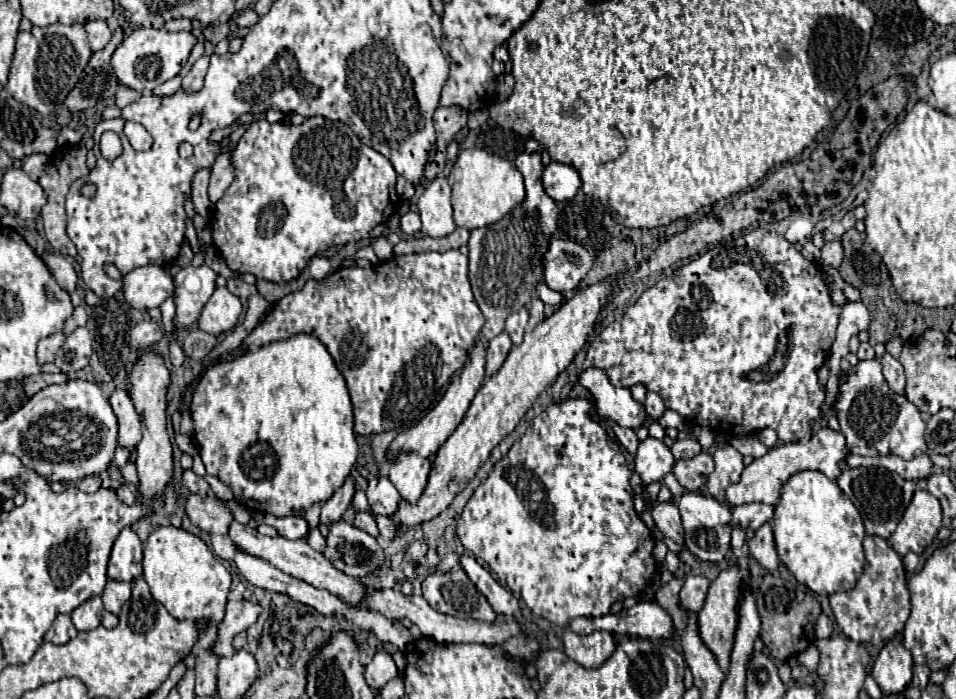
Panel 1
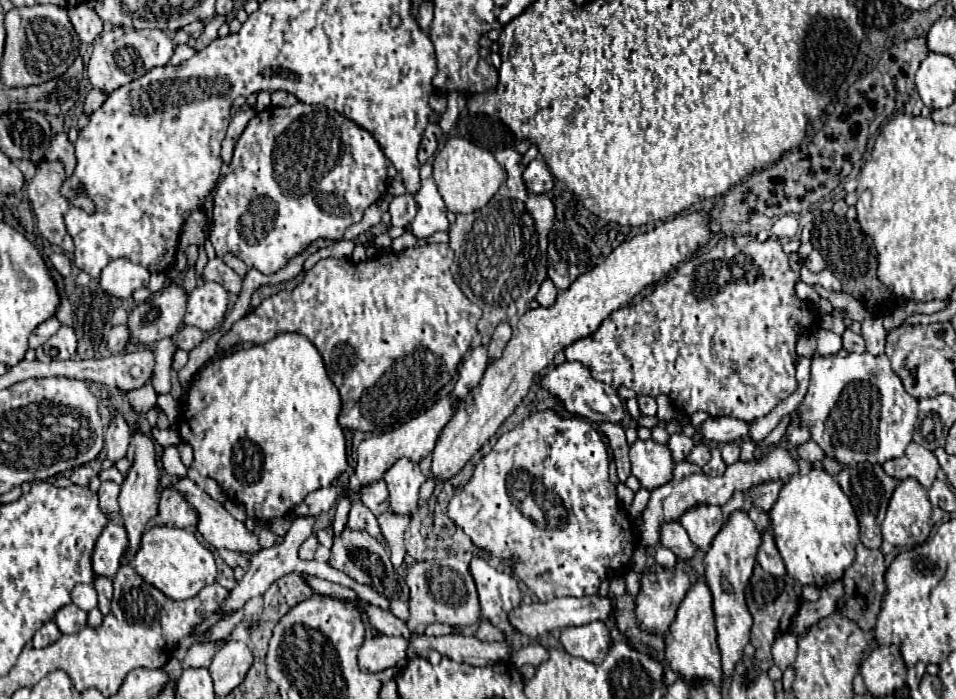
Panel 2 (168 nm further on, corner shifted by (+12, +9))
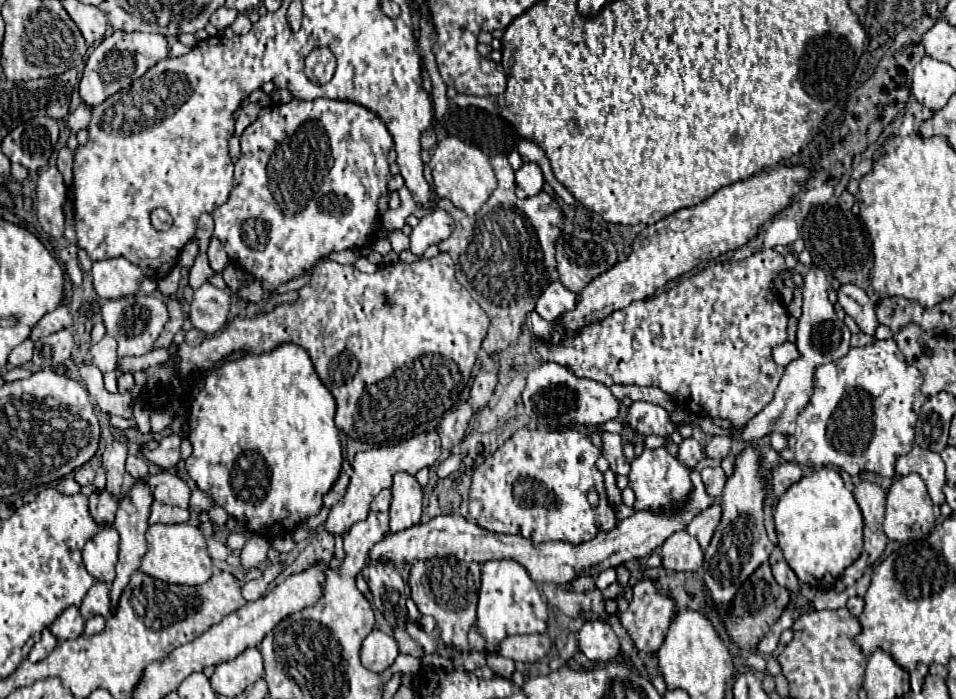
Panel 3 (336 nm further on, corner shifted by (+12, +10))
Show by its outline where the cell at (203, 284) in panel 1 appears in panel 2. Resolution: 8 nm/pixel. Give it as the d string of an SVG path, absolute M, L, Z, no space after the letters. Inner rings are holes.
M180 284L166 288L160 294L154 294L148 302L134 306L128 312L128 332L130 342L140 346L152 346L162 338L174 336L186 312L186 294Z

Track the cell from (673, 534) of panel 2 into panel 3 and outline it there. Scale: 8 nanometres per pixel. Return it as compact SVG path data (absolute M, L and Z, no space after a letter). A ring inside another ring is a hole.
M676 531L662 545L662 567L668 571L698 571L702 567L702 547L686 531Z

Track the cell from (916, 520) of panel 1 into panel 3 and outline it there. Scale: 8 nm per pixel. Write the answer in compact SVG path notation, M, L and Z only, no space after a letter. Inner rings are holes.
M910 473L906 477L898 477L892 487L888 489L886 499L886 519L884 519L884 533L890 541L910 541L928 534L934 527L934 511L932 499L926 491L926 485L920 475Z

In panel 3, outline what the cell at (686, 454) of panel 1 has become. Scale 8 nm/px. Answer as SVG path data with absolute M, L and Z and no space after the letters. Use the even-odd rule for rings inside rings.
M684 439L682 443L680 443L680 447L678 447L678 459L686 465L686 467L696 467L696 463L700 461L704 457L704 453L702 453L702 447L700 447L700 443L696 441L696 439Z

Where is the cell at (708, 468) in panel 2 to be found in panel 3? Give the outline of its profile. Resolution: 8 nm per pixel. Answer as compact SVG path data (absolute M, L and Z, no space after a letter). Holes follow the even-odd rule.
M704 467L700 471L700 475L702 475L702 481L704 481L708 493L712 497L720 497L724 491L724 485L726 485L726 475L724 475L722 467Z

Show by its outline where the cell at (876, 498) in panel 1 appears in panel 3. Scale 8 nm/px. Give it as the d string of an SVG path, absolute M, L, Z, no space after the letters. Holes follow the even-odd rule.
M860 481L854 485L852 493L864 515L864 551L868 553L868 567L872 567L888 543L883 531L886 491L878 483Z

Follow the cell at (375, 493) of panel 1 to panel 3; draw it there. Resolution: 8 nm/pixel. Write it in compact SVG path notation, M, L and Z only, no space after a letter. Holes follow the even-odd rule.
M382 489L382 491L374 497L370 509L372 509L372 511L388 511L388 507L390 507L390 499L392 499L390 489Z

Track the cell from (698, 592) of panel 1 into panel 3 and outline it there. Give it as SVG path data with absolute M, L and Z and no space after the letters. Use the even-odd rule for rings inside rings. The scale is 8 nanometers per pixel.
M646 577L634 585L634 599L630 601L628 611L620 613L620 621L640 651L650 655L660 649L660 645L666 637L666 631L672 623L672 617L674 617L674 603L676 601L672 599L672 595L664 589L658 589L654 579Z

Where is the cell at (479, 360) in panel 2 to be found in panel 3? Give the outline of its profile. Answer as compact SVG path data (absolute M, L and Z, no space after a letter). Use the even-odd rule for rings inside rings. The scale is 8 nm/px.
M462 399L454 411L446 411L440 427L440 441L442 449L452 449L456 443L460 443L466 435L466 427L474 415L474 409L466 399Z

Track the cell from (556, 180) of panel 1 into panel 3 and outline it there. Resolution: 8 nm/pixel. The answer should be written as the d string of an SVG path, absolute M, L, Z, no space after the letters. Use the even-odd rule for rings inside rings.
M524 163L516 171L516 193L518 197L532 197L542 191L544 175L536 163Z

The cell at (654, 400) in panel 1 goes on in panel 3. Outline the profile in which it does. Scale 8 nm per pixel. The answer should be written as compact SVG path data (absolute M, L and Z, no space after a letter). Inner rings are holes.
M634 401L628 409L626 421L640 435L670 435L672 431L676 431L676 425L670 425L668 411L646 401Z

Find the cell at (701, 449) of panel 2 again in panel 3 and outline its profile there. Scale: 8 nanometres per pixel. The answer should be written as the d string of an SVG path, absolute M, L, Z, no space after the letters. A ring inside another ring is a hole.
M712 437L706 445L706 457L714 459L714 461L722 461L728 451L730 451L730 445L732 445L732 439L730 437Z

